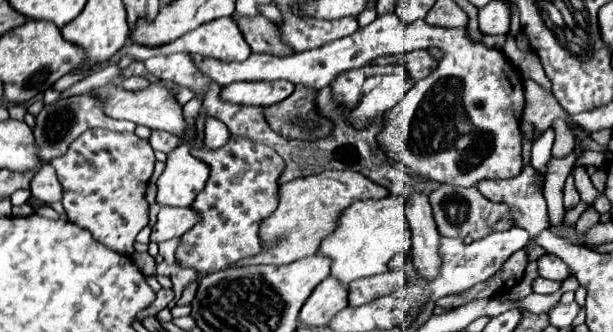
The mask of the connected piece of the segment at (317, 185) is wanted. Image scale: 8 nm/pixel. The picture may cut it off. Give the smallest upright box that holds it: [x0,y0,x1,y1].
[233,170,389,266]

